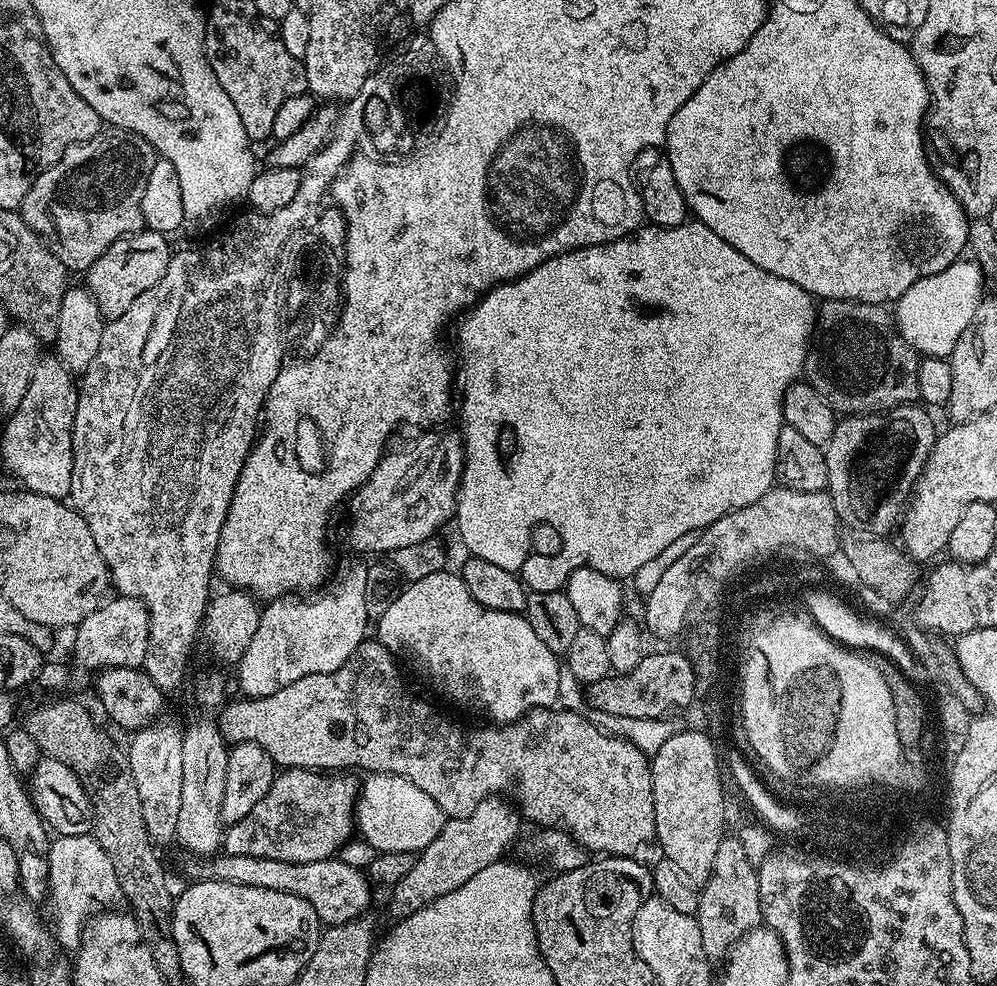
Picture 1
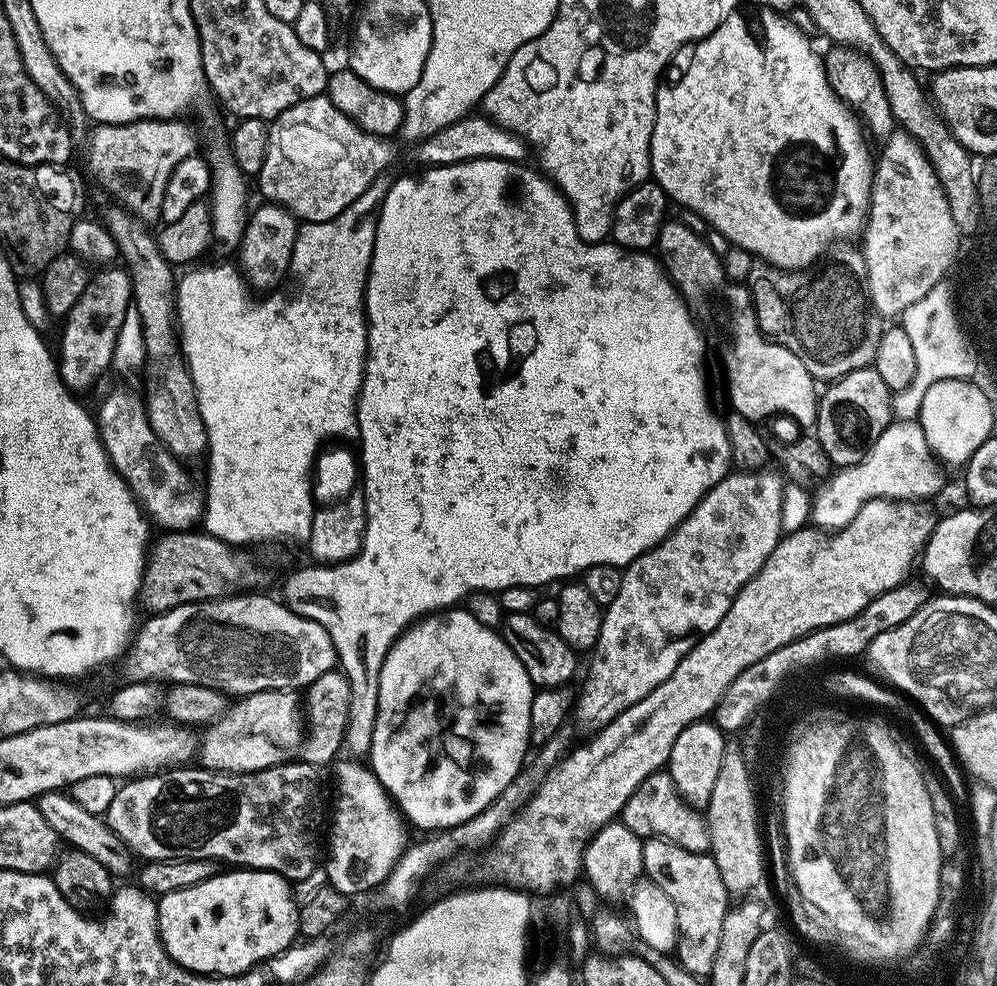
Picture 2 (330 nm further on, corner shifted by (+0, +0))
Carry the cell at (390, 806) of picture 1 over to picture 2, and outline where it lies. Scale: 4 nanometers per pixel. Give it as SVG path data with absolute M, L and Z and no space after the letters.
M341 759L335 765L335 768L337 767L336 809L333 812L331 809L330 828L332 824L332 833L329 836L327 833L326 836L326 856L328 852L326 869L327 883L337 888L338 891L344 892L347 897L352 898L359 893L370 892L383 885L388 875L391 874L392 867L399 862L400 855L408 847L410 837L408 837L409 829L406 827L406 821L400 815L399 808L392 803L391 796L380 784L376 775L372 773L371 767L359 759L347 759Z

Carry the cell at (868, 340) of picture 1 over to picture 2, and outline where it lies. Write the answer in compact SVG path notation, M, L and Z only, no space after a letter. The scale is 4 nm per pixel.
M760 262L750 270L746 287L752 293L761 332L798 354L813 380L831 382L859 368L875 365L878 342L886 324L872 307L865 277L859 271L856 273L844 264L837 268L820 267L785 270Z

